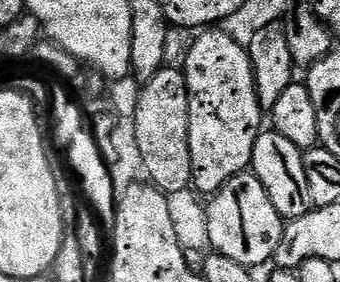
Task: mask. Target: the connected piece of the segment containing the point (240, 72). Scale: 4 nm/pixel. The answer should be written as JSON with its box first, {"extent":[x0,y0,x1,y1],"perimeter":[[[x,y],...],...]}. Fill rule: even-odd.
{"extent":[182,29,262,195],"perimeter":[[[220,29],[197,32],[196,42],[187,46],[182,57],[190,95],[191,188],[205,195],[218,192],[234,175],[251,170],[254,143],[262,132],[262,110],[247,48]]]}

